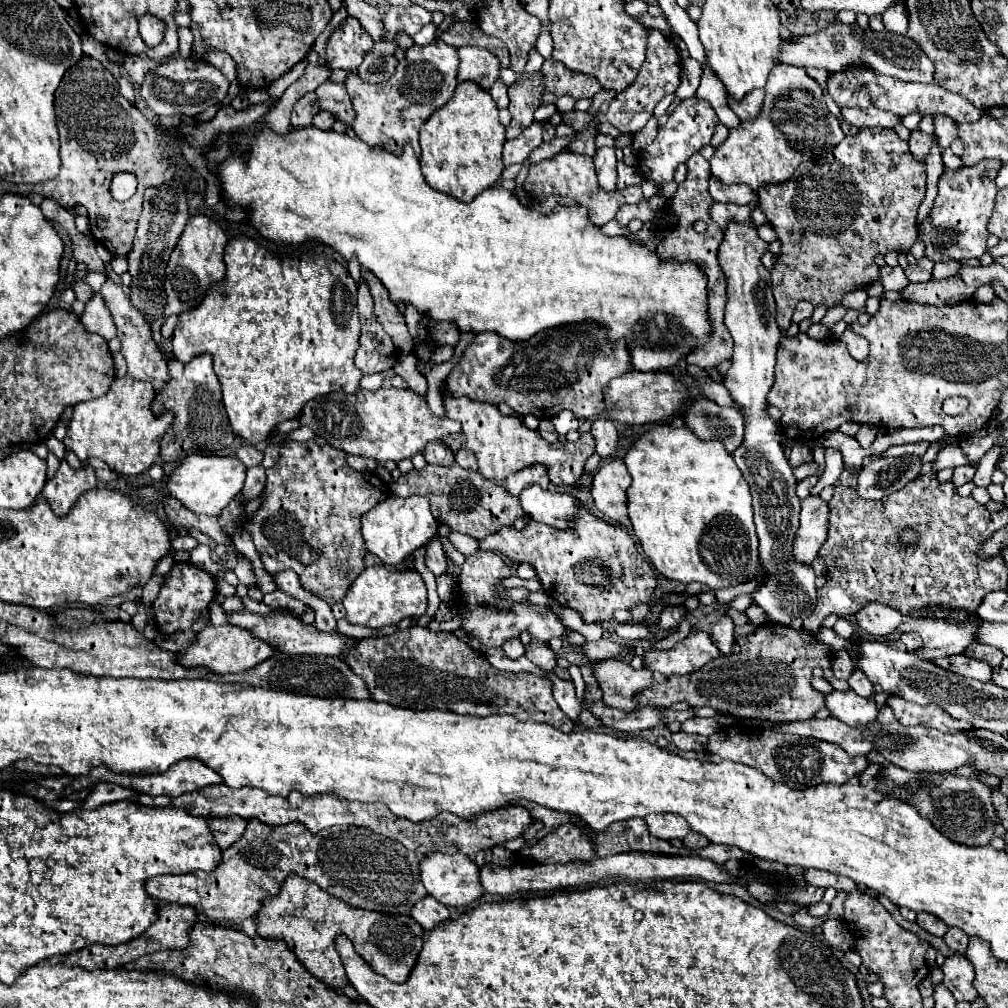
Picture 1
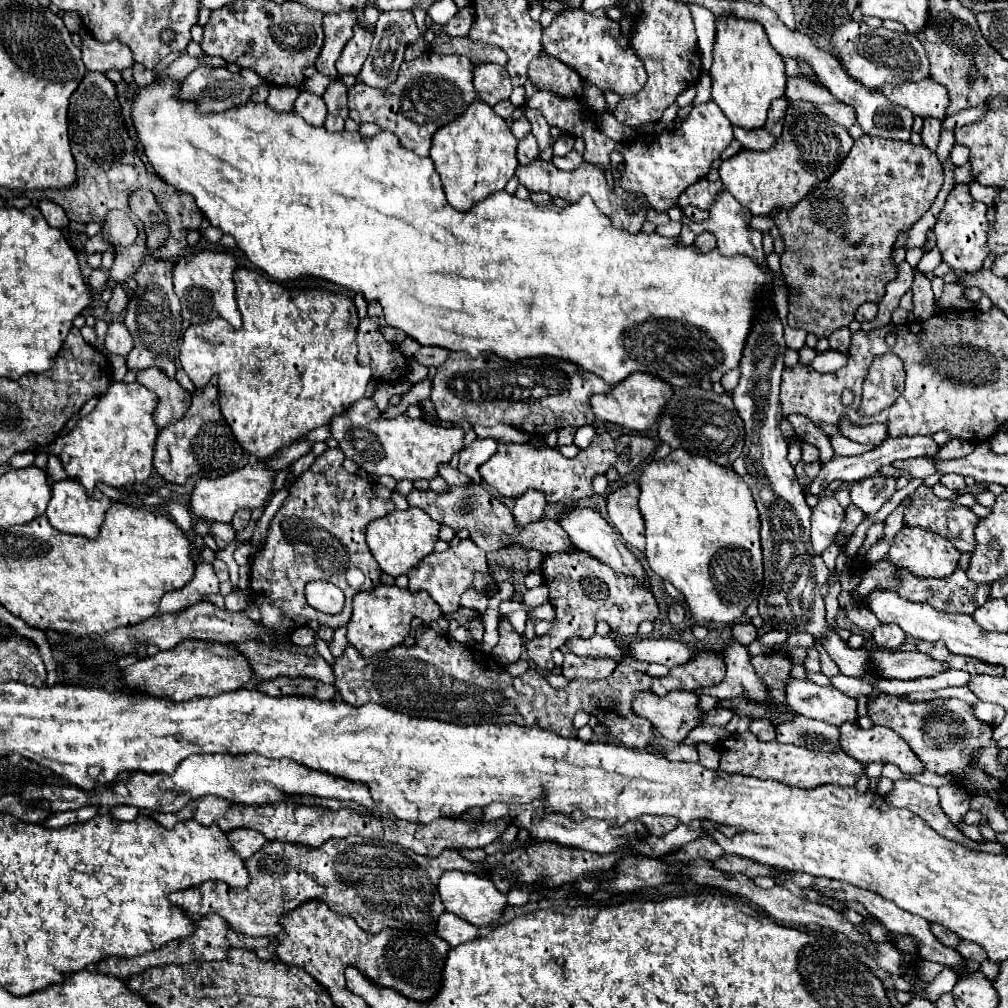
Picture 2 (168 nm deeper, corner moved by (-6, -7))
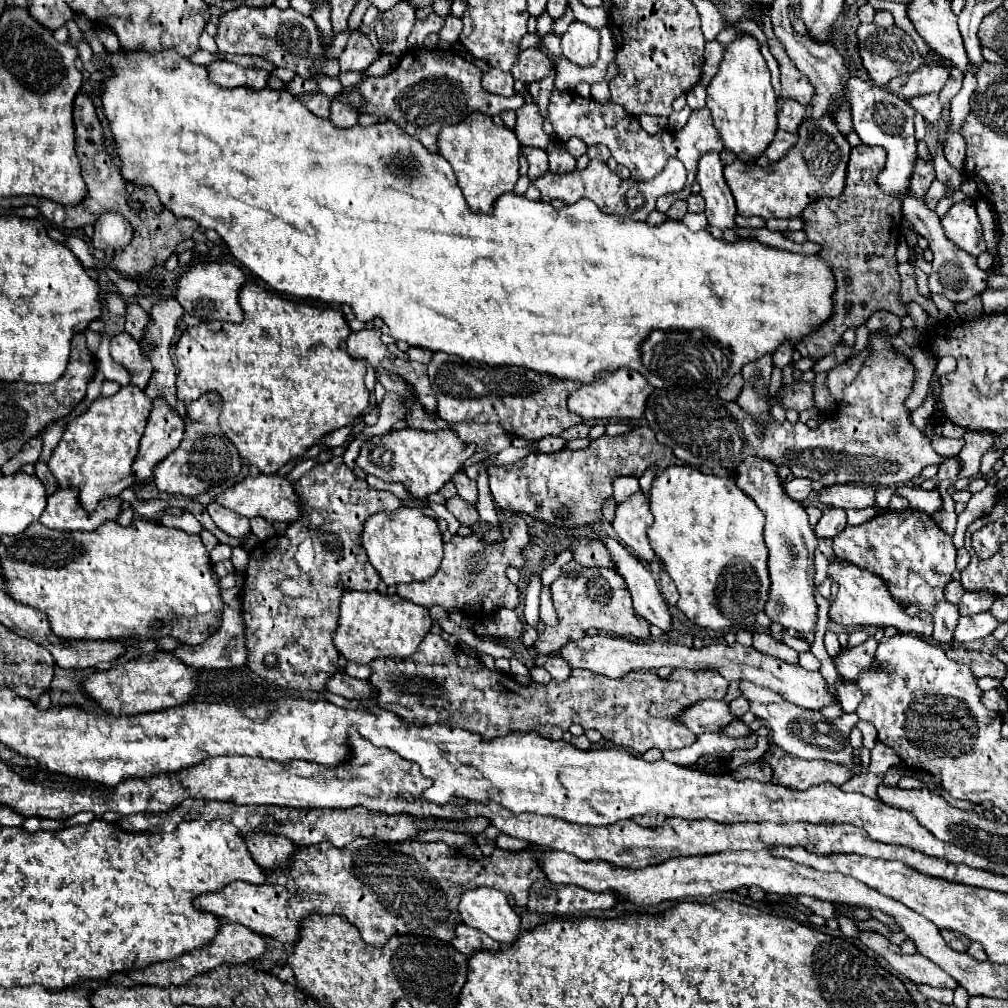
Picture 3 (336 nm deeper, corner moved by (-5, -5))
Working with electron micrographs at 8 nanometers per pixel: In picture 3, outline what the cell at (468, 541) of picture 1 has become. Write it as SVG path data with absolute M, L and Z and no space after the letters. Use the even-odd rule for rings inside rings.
M516 514L510 516L500 530L502 530L502 542L490 546L485 546L474 534L452 536L452 540L444 544L444 558L436 574L424 582L398 584L396 594L420 606L440 604L444 608L460 608L468 618L476 620L480 616L492 614L498 608L516 608L520 604L520 592L518 586L506 578L506 568L516 566L520 570L526 564L522 550L530 542L528 524L520 514Z

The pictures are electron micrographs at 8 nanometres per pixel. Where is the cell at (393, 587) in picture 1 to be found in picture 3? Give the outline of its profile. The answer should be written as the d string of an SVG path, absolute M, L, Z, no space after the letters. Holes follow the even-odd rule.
M346 592L340 600L340 620L334 636L334 644L340 654L344 654L350 662L368 664L370 648L374 650L374 658L408 658L432 628L432 618L428 608L416 606L400 598L398 594L380 594L380 592Z

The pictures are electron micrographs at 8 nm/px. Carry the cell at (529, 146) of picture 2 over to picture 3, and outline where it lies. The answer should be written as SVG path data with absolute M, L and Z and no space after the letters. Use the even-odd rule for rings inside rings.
M522 148L522 156L528 160L528 176L540 178L546 170L548 170L548 158L546 158L546 150L542 148Z

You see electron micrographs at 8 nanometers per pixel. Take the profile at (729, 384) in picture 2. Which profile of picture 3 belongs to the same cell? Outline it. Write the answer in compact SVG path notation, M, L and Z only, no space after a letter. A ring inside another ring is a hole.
M736 374L736 376L734 376L734 378L724 386L724 388L718 390L718 396L724 398L724 400L736 400L740 388L742 388L742 376Z

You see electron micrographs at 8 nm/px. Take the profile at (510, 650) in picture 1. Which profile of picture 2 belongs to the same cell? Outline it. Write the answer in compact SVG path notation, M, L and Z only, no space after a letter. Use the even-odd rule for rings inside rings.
M499 618L499 644L491 650L491 656L507 666L515 660L519 660L523 652L523 638L521 634L517 634L517 630L511 626L511 622L507 618Z

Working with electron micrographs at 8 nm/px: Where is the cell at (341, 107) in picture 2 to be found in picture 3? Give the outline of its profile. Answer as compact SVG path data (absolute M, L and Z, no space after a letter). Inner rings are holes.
M276 6L232 8L220 16L218 32L216 32L214 40L216 40L220 52L260 56L260 58L272 62L276 68L290 68L298 76L316 80L316 84L320 86L320 92L324 96L328 96L330 100L334 100L342 92L342 84L338 78L312 72L314 60L318 60L324 52L320 30L316 28L316 22L312 22L310 16L302 16L300 12L296 12L292 8L286 8L286 10L280 10Z

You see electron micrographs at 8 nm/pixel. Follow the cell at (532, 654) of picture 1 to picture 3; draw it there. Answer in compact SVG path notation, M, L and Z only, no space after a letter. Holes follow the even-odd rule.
M568 562L562 566L562 578L552 584L552 602L558 612L558 624L546 628L538 640L532 644L532 650L538 656L548 656L550 652L558 652L566 642L580 640L588 630L598 630L606 634L626 636L632 640L648 640L650 630L648 622L640 618L632 606L630 590L624 578L614 568L584 568L576 562ZM570 572L578 572L576 578L566 578Z

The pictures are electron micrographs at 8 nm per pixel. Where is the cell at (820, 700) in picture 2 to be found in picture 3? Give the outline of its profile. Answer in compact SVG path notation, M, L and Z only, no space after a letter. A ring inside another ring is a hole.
M594 634L594 636L584 636L578 642L568 642L562 648L562 654L566 654L568 658L574 656L574 662L568 662L572 668L586 668L586 670L604 674L608 678L622 678L624 674L634 670L658 670L662 666L690 668L690 670L718 670L728 682L734 682L740 678L750 680L758 686L774 690L784 700L800 708L822 710L824 706L838 702L836 696L828 690L828 684L820 672L808 672L798 664L786 664L774 656L762 654L756 648L746 648L742 644L734 644L734 646L710 644L708 648L688 648L684 644L662 642L662 640L632 642L622 636L612 638L608 634Z

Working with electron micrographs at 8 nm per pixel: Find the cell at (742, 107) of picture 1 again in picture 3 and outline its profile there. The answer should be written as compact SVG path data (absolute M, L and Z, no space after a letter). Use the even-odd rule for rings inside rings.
M778 98L778 128L786 132L796 132L800 122L806 118L806 108L796 100Z

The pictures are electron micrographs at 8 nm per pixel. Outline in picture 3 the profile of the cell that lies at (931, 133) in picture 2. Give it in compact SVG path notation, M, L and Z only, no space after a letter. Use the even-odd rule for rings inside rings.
M926 94L926 96L918 96L918 98L910 98L910 106L924 116L926 122L936 124L940 120L942 114L942 106L938 102L938 94Z

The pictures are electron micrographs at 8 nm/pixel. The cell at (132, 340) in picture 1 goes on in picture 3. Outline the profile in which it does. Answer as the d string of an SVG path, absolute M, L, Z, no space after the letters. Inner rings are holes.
M154 398L154 408L150 412L140 452L134 462L134 476L138 482L152 480L152 468L160 460L164 460L184 436L184 420L172 406L164 402L164 398Z

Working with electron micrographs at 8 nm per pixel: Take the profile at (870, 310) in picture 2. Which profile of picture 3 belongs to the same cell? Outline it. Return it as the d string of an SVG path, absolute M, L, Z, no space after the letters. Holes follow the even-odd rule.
M876 310L872 314L872 318L868 318L866 322L868 330L870 332L876 332L876 330L882 330L882 328L888 328L892 334L896 334L900 330L900 318L892 312L886 312L886 310Z

